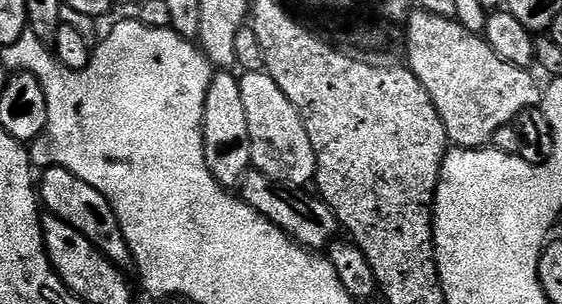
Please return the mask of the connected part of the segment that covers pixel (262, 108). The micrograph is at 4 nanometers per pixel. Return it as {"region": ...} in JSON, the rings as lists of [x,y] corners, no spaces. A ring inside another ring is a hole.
{"region":[[[241,73],[239,80],[243,91],[243,108],[247,110],[247,131],[251,139],[251,155],[253,156],[252,168],[267,176],[278,185],[286,187],[305,187],[317,176],[317,156],[311,147],[311,139],[307,139],[307,127],[303,127],[303,119],[299,111],[283,95],[279,83],[271,79],[268,73]]]}

